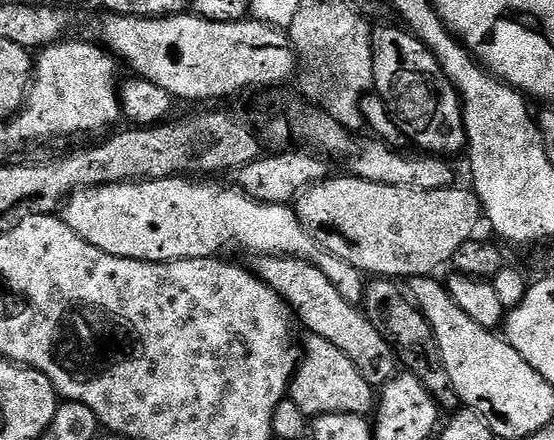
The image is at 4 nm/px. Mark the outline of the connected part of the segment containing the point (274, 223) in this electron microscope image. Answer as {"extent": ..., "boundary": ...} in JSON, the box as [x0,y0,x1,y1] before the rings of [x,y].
{"extent":[60,177,367,304],"boundary":[[[175,177],[173,179],[148,179],[132,183],[113,183],[112,185],[104,185],[103,187],[88,187],[85,191],[74,192],[66,200],[64,206],[61,208],[60,217],[81,239],[88,241],[88,245],[96,245],[96,249],[100,249],[104,253],[112,253],[112,257],[124,257],[132,261],[175,263],[176,261],[188,261],[189,259],[212,259],[226,253],[222,251],[228,250],[229,247],[235,247],[238,251],[254,251],[253,254],[255,256],[294,255],[297,259],[306,259],[309,263],[315,263],[320,271],[324,273],[324,277],[328,277],[328,281],[332,281],[332,285],[336,285],[336,290],[340,293],[340,297],[344,297],[344,301],[357,304],[363,302],[366,296],[367,276],[360,269],[356,269],[356,265],[348,265],[348,261],[340,261],[340,257],[324,251],[319,243],[310,236],[310,232],[307,231],[305,225],[300,222],[298,212],[293,206],[284,203],[257,203],[256,200],[243,194],[240,189],[235,189],[233,186],[231,186],[232,188],[221,187],[218,183],[221,182],[199,181],[194,177]]]}

